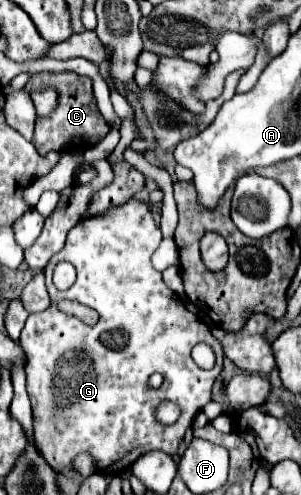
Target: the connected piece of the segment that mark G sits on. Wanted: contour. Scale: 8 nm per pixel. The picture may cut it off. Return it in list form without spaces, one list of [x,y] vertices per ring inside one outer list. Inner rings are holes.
[[[132,198],[124,206],[108,208],[104,214],[86,218],[76,224],[70,230],[62,252],[58,252],[44,268],[46,288],[52,304],[44,312],[28,316],[18,344],[28,354],[26,376],[28,396],[34,412],[34,438],[40,454],[44,454],[44,460],[60,474],[76,476],[76,472],[70,470],[70,464],[78,452],[92,454],[100,462],[100,468],[112,474],[116,474],[118,468],[128,468],[150,450],[164,450],[166,454],[174,454],[180,440],[184,438],[186,428],[192,424],[194,414],[210,402],[214,380],[222,370],[224,352],[220,342],[212,336],[210,328],[196,314],[186,310],[180,298],[164,284],[162,274],[154,270],[150,258],[160,242],[162,234],[152,218],[148,204]],[[58,262],[70,262],[78,272],[74,286],[66,292],[56,290],[52,284],[52,272]],[[62,298],[76,300],[84,306],[94,308],[100,314],[98,324],[90,328],[82,320],[60,312],[54,304]],[[198,342],[206,342],[208,346],[212,346],[216,354],[216,364],[212,370],[198,368],[190,358],[190,350]],[[154,372],[160,372],[164,376],[164,382],[158,390],[152,390],[148,386],[148,378]],[[162,400],[172,400],[182,408],[178,422],[172,426],[160,424],[154,416],[156,406]]]

